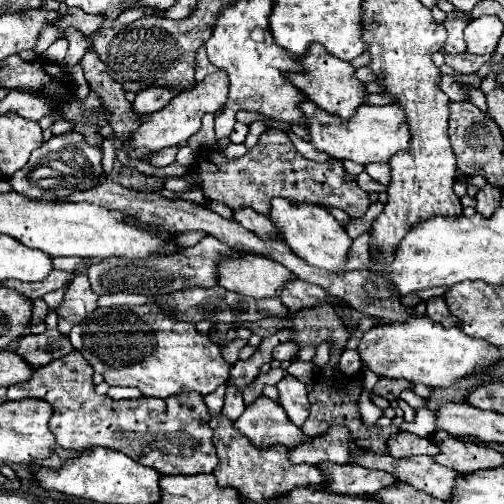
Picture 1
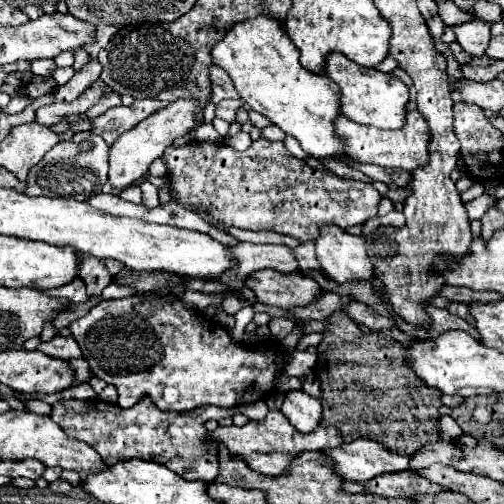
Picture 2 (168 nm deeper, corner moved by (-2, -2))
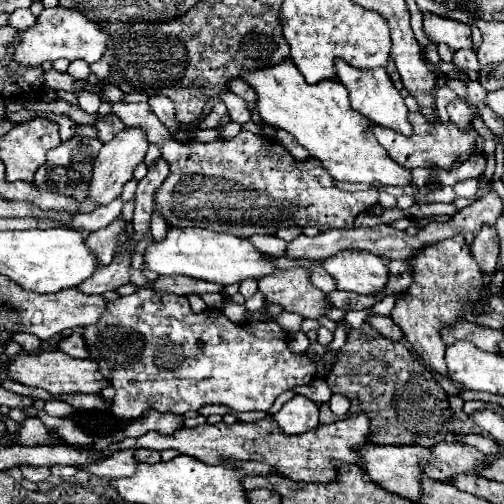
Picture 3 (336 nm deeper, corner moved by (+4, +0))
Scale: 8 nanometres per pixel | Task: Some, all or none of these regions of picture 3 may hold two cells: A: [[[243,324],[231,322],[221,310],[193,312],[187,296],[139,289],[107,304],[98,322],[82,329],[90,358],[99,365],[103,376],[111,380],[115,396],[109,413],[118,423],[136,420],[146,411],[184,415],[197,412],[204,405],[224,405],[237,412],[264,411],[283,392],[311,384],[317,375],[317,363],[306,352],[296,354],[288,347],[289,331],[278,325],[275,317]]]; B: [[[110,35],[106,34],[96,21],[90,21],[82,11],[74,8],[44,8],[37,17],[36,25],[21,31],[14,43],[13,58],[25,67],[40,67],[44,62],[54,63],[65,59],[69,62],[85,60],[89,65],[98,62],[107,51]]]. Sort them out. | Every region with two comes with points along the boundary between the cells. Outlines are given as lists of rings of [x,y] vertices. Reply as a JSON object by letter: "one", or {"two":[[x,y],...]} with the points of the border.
{"A":"one","B":"one"}

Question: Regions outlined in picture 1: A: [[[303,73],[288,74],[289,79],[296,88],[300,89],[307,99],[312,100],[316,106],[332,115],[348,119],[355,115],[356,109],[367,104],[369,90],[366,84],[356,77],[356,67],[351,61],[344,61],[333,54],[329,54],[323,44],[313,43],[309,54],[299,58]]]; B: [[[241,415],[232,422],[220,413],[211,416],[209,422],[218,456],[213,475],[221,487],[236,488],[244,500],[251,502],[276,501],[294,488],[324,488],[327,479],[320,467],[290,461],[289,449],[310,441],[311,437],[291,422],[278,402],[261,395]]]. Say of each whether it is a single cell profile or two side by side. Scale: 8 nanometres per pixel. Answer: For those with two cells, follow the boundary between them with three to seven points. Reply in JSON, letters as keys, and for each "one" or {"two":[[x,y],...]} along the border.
{"A":"one","B":{"two":[[233,422],[232,424],[256,447],[265,448],[281,444],[288,449]]}}

